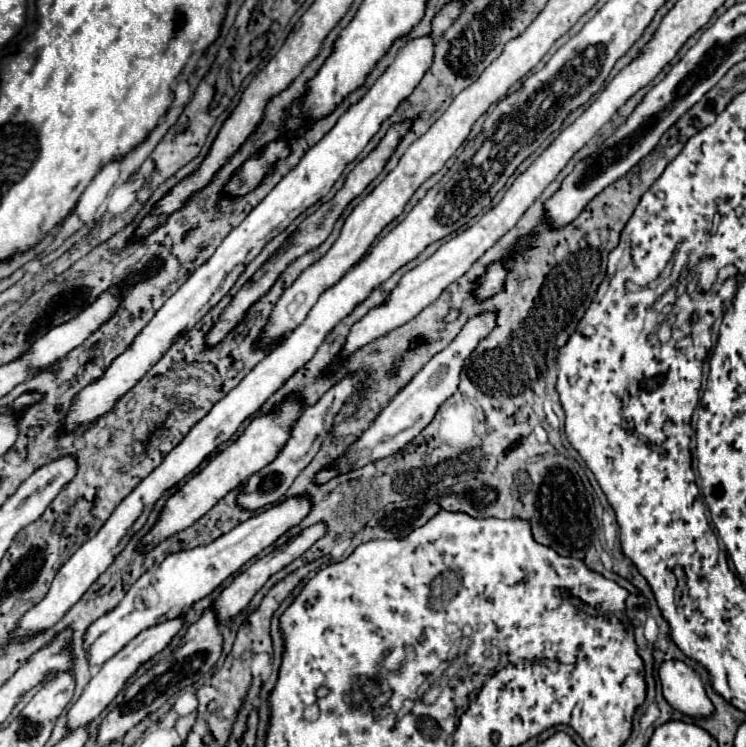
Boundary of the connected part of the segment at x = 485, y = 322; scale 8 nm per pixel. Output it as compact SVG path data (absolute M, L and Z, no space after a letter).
M483 311L471 319L467 319L467 323L463 325L463 329L459 331L459 335L443 349L439 351L413 379L411 383L407 383L397 397L391 401L391 405L381 411L381 415L373 421L373 425L349 447L349 451L345 453L345 457L339 461L339 469L325 469L321 471L315 481L317 483L325 483L329 477L337 475L339 471L345 469L357 469L361 465L367 465L369 461L377 461L381 457L393 455L397 453L403 445L407 445L413 437L417 437L435 417L439 405L449 399L457 387L459 387L459 375L463 371L463 363L465 359L473 353L473 349L479 345L479 341L483 341L493 329L497 321L497 311Z

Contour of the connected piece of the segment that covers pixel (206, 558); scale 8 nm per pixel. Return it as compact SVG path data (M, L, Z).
M293 495L281 503L275 503L267 511L251 517L249 521L237 525L227 535L221 535L209 545L195 547L189 551L171 553L157 569L149 569L143 573L137 583L127 591L123 601L109 611L105 617L97 619L85 633L85 651L91 665L103 665L115 653L119 653L133 637L141 631L177 617L191 603L211 595L225 579L237 573L247 561L259 555L265 547L273 545L281 535L297 527L311 511L311 497L309 495Z

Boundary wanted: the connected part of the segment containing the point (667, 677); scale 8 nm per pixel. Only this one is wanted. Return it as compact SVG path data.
M677 659L663 661L659 679L663 697L673 709L689 717L709 717L709 713L713 713L713 703L705 693L703 679L687 663Z

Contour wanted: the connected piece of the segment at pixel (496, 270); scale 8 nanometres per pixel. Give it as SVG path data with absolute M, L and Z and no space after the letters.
M503 263L491 265L489 271L487 271L487 275L485 275L485 279L481 279L481 285L479 285L479 289L475 291L475 295L481 297L481 299L491 297L493 293L501 291L503 279L505 279L505 267L503 267Z

